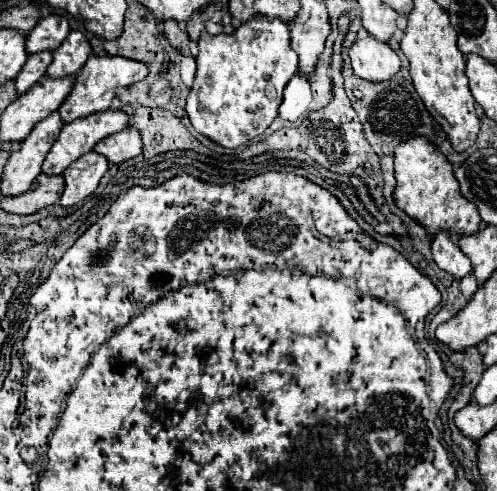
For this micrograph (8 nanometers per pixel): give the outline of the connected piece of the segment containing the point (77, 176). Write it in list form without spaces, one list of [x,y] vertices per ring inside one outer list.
[[[94,150],[80,156],[76,162],[72,162],[72,166],[64,170],[66,188],[60,198],[60,204],[74,206],[86,196],[90,196],[98,188],[98,182],[106,174],[108,166],[110,162],[104,160],[102,154],[96,154]]]

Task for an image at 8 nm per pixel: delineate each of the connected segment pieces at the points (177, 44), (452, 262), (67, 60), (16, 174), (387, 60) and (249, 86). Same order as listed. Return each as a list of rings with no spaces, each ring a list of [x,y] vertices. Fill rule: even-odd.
[[[170,18],[170,22],[164,22],[162,26],[164,26],[164,34],[170,40],[170,44],[176,50],[180,50],[182,54],[190,54],[190,50],[188,50],[190,38],[188,38],[188,32],[184,30],[184,26],[180,22],[172,22],[172,18]]]
[[[436,234],[432,238],[432,256],[442,270],[456,278],[462,278],[472,270],[470,258],[454,244],[452,238],[448,238],[448,234]]]
[[[72,30],[70,36],[54,50],[54,60],[48,66],[48,76],[60,78],[80,72],[80,66],[90,58],[92,46],[80,30]]]
[[[52,112],[46,116],[22,142],[22,148],[8,158],[2,174],[2,194],[18,196],[30,188],[36,176],[42,172],[42,162],[56,142],[64,122],[60,122],[60,114]]]
[[[370,34],[356,38],[350,48],[350,60],[354,74],[372,82],[384,82],[400,70],[398,54]]]
[[[254,16],[248,22],[242,22],[234,34],[218,34],[210,36],[206,30],[198,40],[198,56],[196,56],[196,78],[186,98],[186,114],[192,126],[218,142],[224,148],[238,148],[266,132],[272,120],[278,116],[278,106],[282,102],[282,90],[298,70],[298,56],[290,48],[290,30],[288,24],[280,18],[264,18]]]

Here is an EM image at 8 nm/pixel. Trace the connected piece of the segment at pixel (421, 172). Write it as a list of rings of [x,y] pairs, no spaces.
[[[424,136],[410,138],[408,142],[400,142],[394,150],[394,174],[396,174],[396,190],[394,198],[396,204],[416,218],[428,234],[436,234],[438,230],[450,230],[452,236],[460,234],[474,234],[480,228],[480,214],[476,212],[476,206],[468,202],[460,194],[460,184],[454,176],[452,164],[444,154],[440,154],[440,148],[434,142],[428,142]]]

